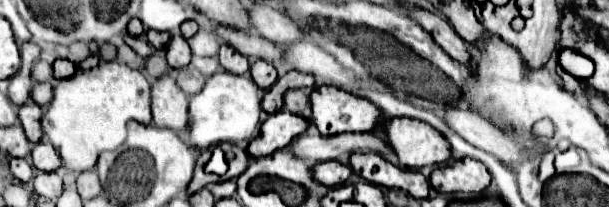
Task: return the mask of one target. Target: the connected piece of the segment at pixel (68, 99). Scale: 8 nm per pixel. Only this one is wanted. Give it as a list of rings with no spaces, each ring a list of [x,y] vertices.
[[[101,61],[95,69],[89,69],[89,71],[79,69],[71,79],[59,79],[57,81],[57,85],[53,87],[53,99],[43,113],[41,127],[43,127],[43,135],[59,151],[63,167],[67,171],[81,173],[81,171],[89,171],[95,167],[101,151],[113,149],[113,147],[107,147],[109,133],[119,133],[121,129],[125,129],[125,125],[129,121],[137,121],[143,125],[151,123],[149,83],[147,83],[145,75],[137,69],[131,69],[127,65],[119,65],[117,61]]]

